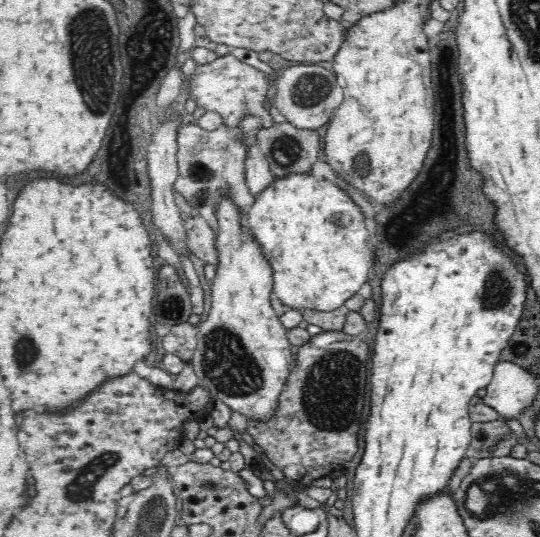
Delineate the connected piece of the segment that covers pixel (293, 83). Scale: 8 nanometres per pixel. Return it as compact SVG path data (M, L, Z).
M316 63L292 66L280 75L278 80L275 107L290 124L296 128L315 130L324 126L334 116L334 109L338 109L343 102L344 92L338 85L334 72L330 72Z

